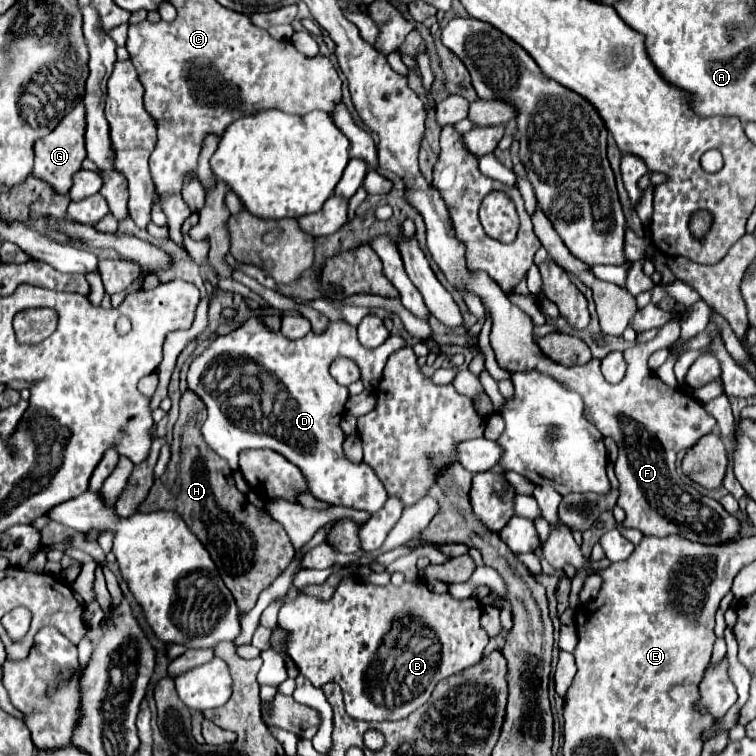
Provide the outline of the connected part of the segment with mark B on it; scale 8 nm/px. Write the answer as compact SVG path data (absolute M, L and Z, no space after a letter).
M354 578L344 580L336 594L332 596L332 600L320 600L316 596L308 596L308 594L298 594L294 600L288 600L282 604L280 612L278 612L278 626L286 632L284 638L284 650L286 654L296 662L298 670L302 676L306 676L316 688L328 684L328 682L336 682L340 684L342 692L344 692L344 702L346 702L346 712L356 718L356 720L366 720L366 722L384 722L384 720L402 720L406 716L410 716L416 708L420 708L424 702L428 702L432 690L436 688L436 684L452 674L458 674L474 664L478 664L482 660L482 652L488 644L488 634L482 630L480 626L480 602L476 598L466 598L466 600L454 600L450 594L434 594L430 592L426 586L414 586L410 582L404 582L400 588L396 588L394 584L388 586L374 586L374 584L362 584Z

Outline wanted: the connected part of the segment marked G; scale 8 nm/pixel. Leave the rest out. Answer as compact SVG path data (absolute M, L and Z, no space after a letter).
M78 104L70 114L66 114L62 118L62 122L56 126L54 132L50 132L46 138L36 142L36 146L34 146L34 150L36 150L34 176L52 184L56 192L66 194L72 186L72 176L82 168L82 162L86 160L84 132L86 132L86 108L82 104Z

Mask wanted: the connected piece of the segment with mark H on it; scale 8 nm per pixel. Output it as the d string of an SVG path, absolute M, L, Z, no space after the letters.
M186 390L180 400L180 418L174 426L168 470L164 476L154 480L154 486L140 510L176 510L210 552L222 580L238 600L238 610L250 612L260 592L268 588L290 564L294 548L282 524L274 522L268 512L258 510L236 488L228 462L214 454L202 438L200 426L204 420L206 408L202 400Z

